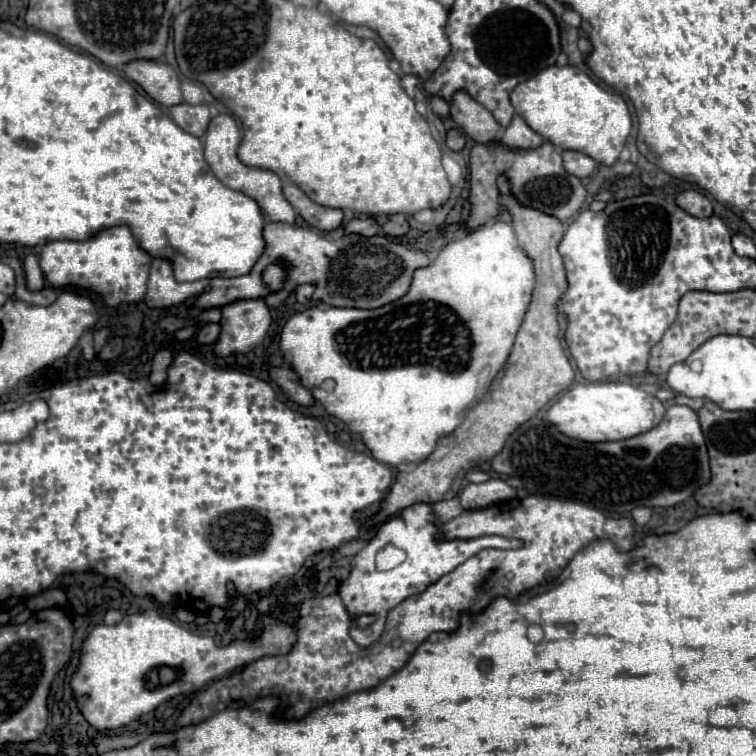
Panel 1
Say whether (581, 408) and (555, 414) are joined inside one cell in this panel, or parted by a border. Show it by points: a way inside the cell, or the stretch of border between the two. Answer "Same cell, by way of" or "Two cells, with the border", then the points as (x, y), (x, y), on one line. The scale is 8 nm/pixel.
Same cell, by way of (568, 413)

